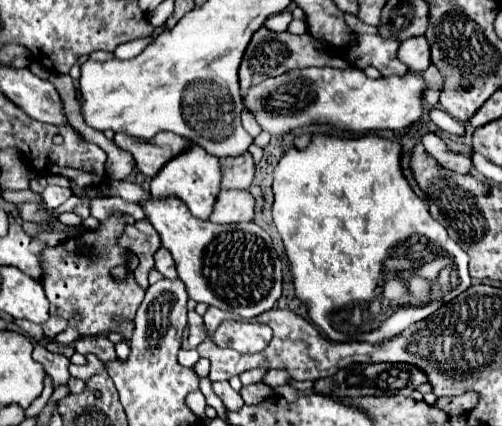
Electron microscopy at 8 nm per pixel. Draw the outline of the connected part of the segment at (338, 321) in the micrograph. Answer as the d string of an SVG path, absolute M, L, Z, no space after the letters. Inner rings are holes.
M314 135L306 149L288 149L274 169L274 223L284 241L294 277L296 297L308 305L308 315L332 341L382 343L400 335L404 329L430 317L446 299L466 291L472 281L468 275L468 255L452 241L446 229L432 219L428 205L414 195L400 171L400 145L374 137L336 137ZM424 269L436 271L438 279L426 279ZM386 277L396 277L396 301L384 295ZM416 277L416 293L408 285ZM460 277L460 283L448 283Z

